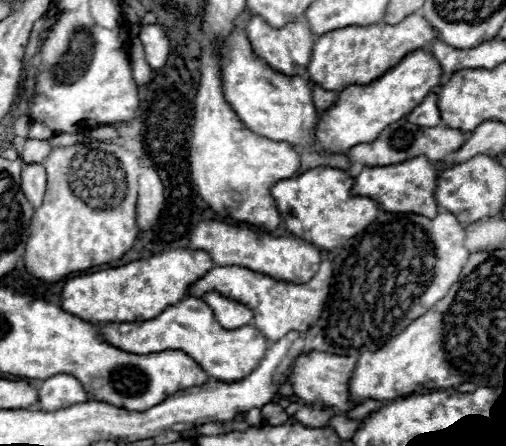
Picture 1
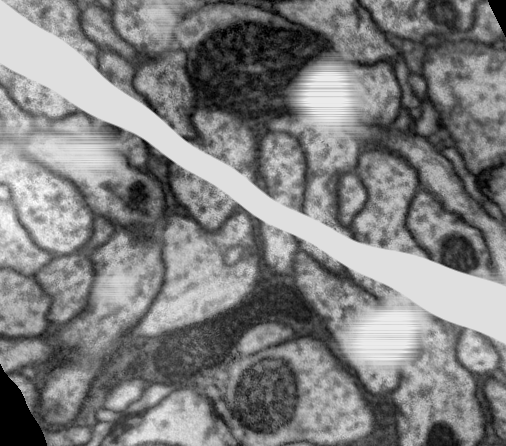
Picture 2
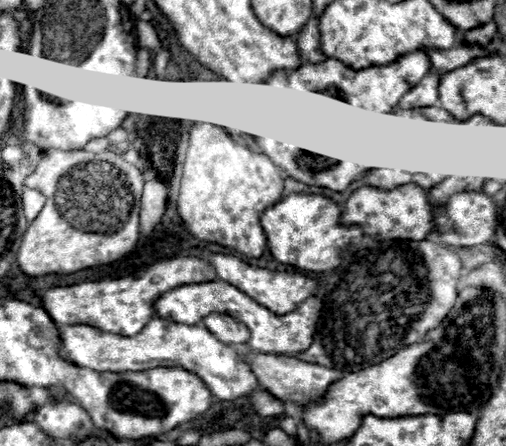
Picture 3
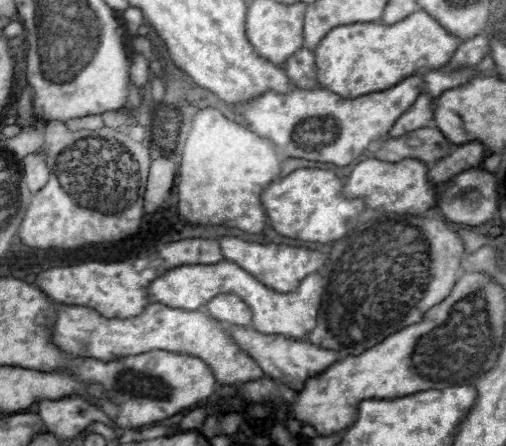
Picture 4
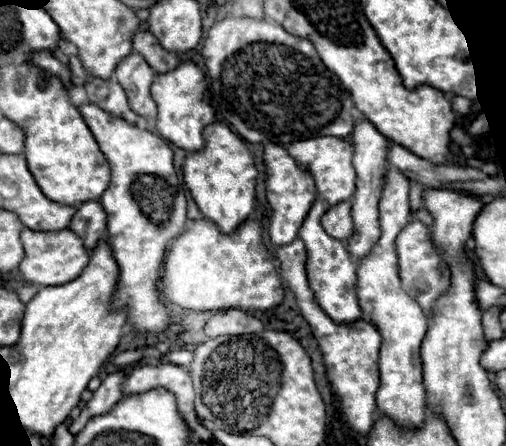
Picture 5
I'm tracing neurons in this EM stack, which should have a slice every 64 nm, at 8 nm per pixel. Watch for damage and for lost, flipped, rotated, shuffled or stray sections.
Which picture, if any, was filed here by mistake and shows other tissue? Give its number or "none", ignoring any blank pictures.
none

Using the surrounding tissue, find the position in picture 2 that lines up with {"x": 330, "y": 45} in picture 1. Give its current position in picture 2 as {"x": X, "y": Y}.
{"x": 50, "y": 239}

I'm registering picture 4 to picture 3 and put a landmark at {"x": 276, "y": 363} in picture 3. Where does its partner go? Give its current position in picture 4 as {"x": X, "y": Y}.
{"x": 279, "y": 347}

